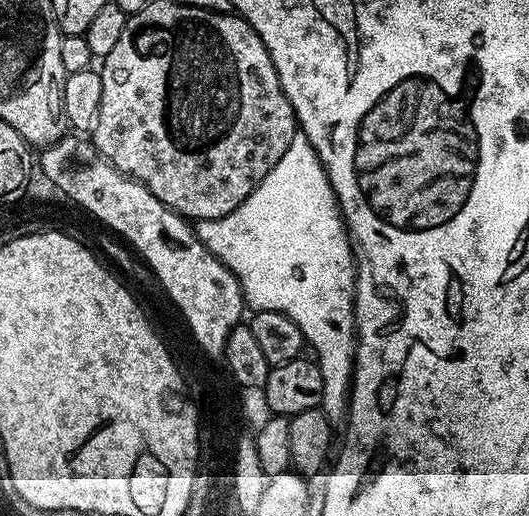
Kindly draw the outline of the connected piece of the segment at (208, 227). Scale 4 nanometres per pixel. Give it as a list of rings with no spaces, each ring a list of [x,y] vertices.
[[[296,134],[293,142],[289,142],[289,150],[285,150],[285,154],[281,154],[277,166],[273,166],[273,170],[269,170],[269,174],[265,174],[265,178],[255,187],[253,194],[249,194],[249,198],[245,198],[245,202],[241,202],[241,206],[237,206],[237,210],[233,210],[221,218],[198,221],[194,225],[194,230],[197,238],[201,238],[203,245],[238,278],[239,285],[243,287],[243,299],[248,309],[255,312],[283,312],[285,318],[297,322],[304,341],[310,347],[311,344],[315,347],[313,356],[323,375],[319,408],[329,421],[346,421],[351,399],[351,375],[355,373],[355,341],[357,339],[355,334],[355,253],[351,251],[351,237],[347,235],[347,225],[344,224],[343,214],[339,210],[339,204],[335,201],[335,191],[331,188],[327,171],[323,169],[323,163],[320,162],[319,155],[313,150],[309,138],[302,134]]]

